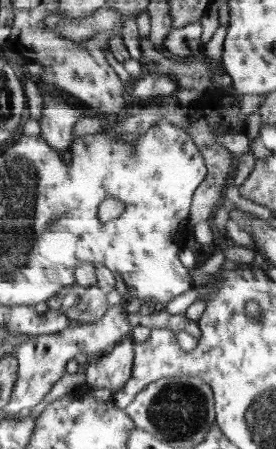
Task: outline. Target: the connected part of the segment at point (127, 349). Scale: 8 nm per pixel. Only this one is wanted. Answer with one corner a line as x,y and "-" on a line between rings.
128,337
112,352
100,358
100,363
86,365
86,383
94,388
107,388
112,394
120,392
130,378
135,360
135,344

